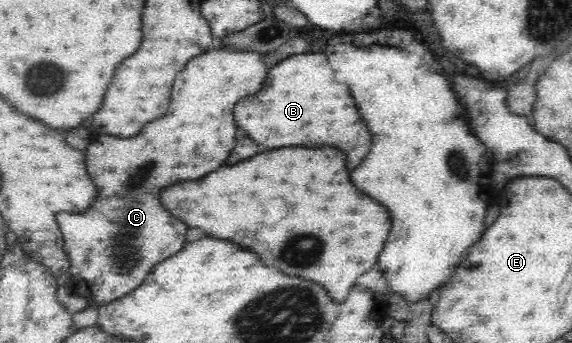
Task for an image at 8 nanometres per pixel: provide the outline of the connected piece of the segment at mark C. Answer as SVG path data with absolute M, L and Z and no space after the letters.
M216 44L216 48L208 50L208 54L200 54L200 58L192 58L184 70L176 76L172 96L176 96L176 108L168 110L156 122L148 122L140 134L132 138L116 138L116 136L98 136L86 154L88 174L94 178L100 194L96 204L86 214L58 214L58 226L64 241L64 252L68 253L72 276L82 276L86 286L90 288L88 300L110 304L134 290L144 276L150 273L156 262L176 254L184 244L186 226L172 218L162 204L158 202L158 192L166 184L174 184L178 180L196 180L204 174L222 166L236 142L236 120L234 106L242 96L256 94L260 86L264 86L264 78L268 78L268 68L264 64L266 53L250 52L250 49L228 49L226 45Z

